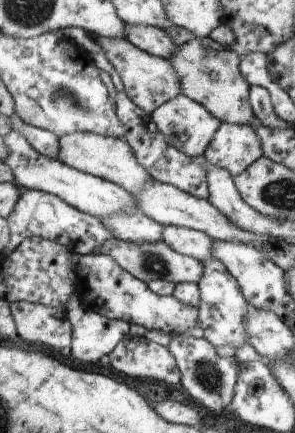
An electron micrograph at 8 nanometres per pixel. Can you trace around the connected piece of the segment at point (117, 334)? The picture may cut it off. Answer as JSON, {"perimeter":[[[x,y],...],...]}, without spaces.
{"perimeter":[[[77,291],[66,307],[73,327],[73,357],[86,363],[100,362],[129,335],[126,321],[111,320],[82,305]]]}

